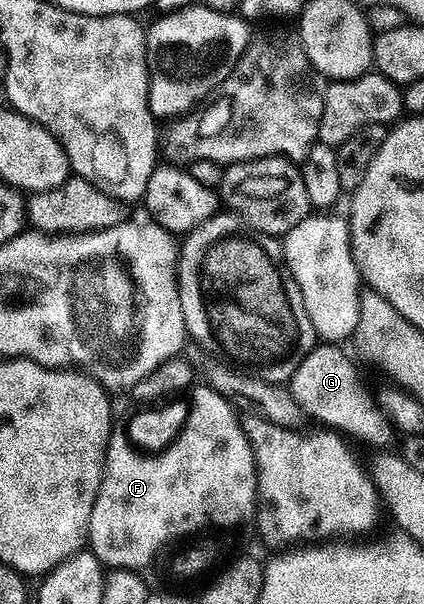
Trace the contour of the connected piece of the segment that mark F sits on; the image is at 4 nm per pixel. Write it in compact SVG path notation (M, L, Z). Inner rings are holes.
M204 384L192 387L188 409L183 432L157 454L142 453L120 435L109 435L105 468L95 496L95 508L91 508L87 539L88 549L101 561L102 567L148 571L153 550L157 550L169 534L193 530L193 526L201 526L201 522L229 522L233 514L252 514L249 506L257 506L257 465L238 411L227 399L219 396L219 392Z

